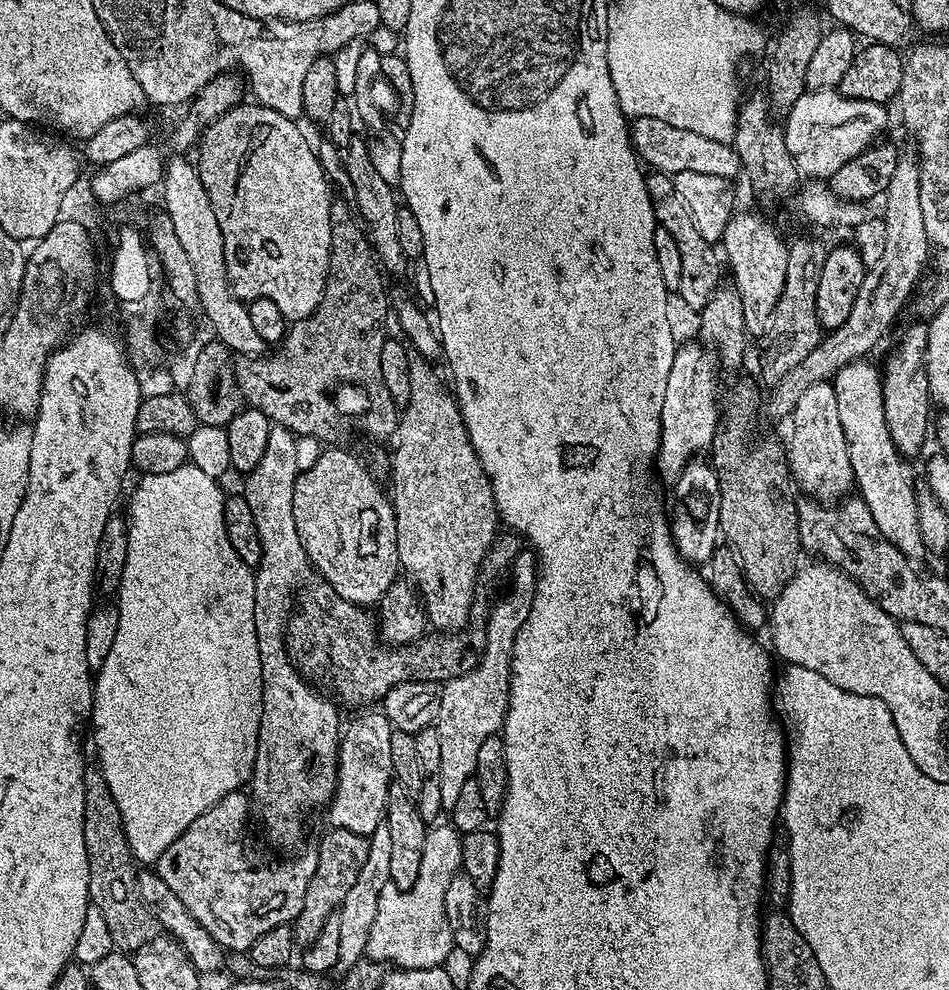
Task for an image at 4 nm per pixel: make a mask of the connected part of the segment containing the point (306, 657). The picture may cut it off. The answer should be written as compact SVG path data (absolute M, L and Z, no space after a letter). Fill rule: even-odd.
M310 580L307 581L308 604L297 603L289 615L284 645L296 670L304 671L309 677L325 676L341 705L349 704L355 710L375 705L372 704L375 700L383 701L391 688L408 680L425 680L431 684L453 680L474 670L486 650L488 626L483 611L473 611L463 630L432 634L436 636L421 638L415 644L385 646L380 639L377 617L373 613L371 616L367 607L346 602L325 580Z

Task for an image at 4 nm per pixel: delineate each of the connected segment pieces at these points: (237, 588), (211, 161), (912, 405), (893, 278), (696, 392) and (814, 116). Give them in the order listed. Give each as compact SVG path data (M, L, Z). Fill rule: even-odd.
M191 462L184 464L178 470L170 470L170 474L154 474L153 476L141 475L139 479L140 481L137 482L136 489L132 492L132 501L128 504L128 514L126 513L129 546L126 550L126 564L125 569L122 570L118 591L118 607L120 610L118 614L118 632L115 635L114 646L111 647L110 654L107 655L106 660L94 676L90 728L92 724L92 740L96 743L96 756L100 759L98 769L101 775L104 776L106 786L109 787L110 794L113 795L118 810L121 811L121 826L124 828L125 838L128 840L129 850L132 852L132 859L139 863L141 860L144 866L152 866L155 865L156 859L162 854L162 850L166 850L166 846L170 846L170 842L174 842L174 838L181 836L190 826L190 822L194 822L194 818L206 814L206 810L210 810L210 806L214 806L222 798L226 798L226 794L241 791L241 789L249 783L252 777L252 767L255 764L256 739L258 738L258 730L260 729L262 662L258 654L258 638L254 630L254 582L256 578L253 569L248 568L246 562L242 562L242 558L238 558L238 554L234 554L234 546L230 546L230 538L226 538L226 522L224 521L226 492L223 492L223 490L219 488L218 485L220 484L218 480L202 473L198 466Z
M241 102L205 128L198 141L198 151L200 150L198 167L202 186L206 186L206 194L210 194L210 206L214 206L214 218L218 218L218 230L222 230L224 257L228 270L228 287L239 300L245 302L258 298L270 298L270 302L275 302L278 305L278 310L282 310L282 314L289 322L306 318L322 302L322 294L328 277L328 263L332 253L330 210L334 203L334 197L328 193L330 181L320 165L317 149L313 145L308 145L308 140L304 137L300 126L297 121L287 120L285 116L278 114L278 110L270 110L255 102L249 102L249 104Z
M916 322L909 326L906 336L900 345L888 356L882 365L882 381L884 384L884 409L886 410L886 426L890 430L890 438L894 446L905 458L913 458L930 440L930 416L928 420L928 371L924 365L924 351L928 345L928 324Z
M915 149L900 152L894 176L884 195L886 206L882 219L886 226L886 247L878 262L869 265L864 273L857 301L850 317L841 329L833 329L831 338L823 337L814 350L806 354L805 361L792 366L773 383L774 394L770 406L778 416L789 417L797 399L806 394L810 386L831 383L842 366L867 357L895 322L904 304L913 297L924 264L928 260L930 245L922 222L921 172L919 155Z
M681 343L674 354L674 366L670 368L670 378L666 382L666 402L662 404L662 418L660 419L659 467L683 469L684 465L699 453L696 452L699 448L711 449L712 439L717 432L716 368L718 369L718 357L715 351L706 350L703 343L695 343Z
M839 90L835 92L810 92L806 91L804 96L798 98L794 103L793 109L790 110L782 124L786 150L794 158L796 167L801 173L808 178L827 178L833 176L846 162L858 158L867 148L872 147L881 139L884 127L888 124L889 109L878 102L862 102L861 100L851 100L842 95Z

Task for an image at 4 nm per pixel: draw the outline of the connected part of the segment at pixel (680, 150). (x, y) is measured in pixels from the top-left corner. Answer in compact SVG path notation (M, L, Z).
M635 117L630 124L630 135L637 157L657 173L675 174L682 170L691 170L698 174L718 174L727 180L741 175L740 159L731 143L714 142L714 138L694 134L694 130L670 126L670 122L662 122L662 118Z

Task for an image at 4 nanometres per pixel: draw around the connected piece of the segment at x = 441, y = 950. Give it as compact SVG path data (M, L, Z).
M440 822L428 828L426 842L422 850L422 870L418 870L418 882L412 888L403 890L388 883L378 894L378 910L374 914L374 922L370 926L368 951L366 956L377 960L385 966L395 966L400 970L410 968L439 968L443 965L448 949L453 947L450 922L446 918L446 890L450 887L450 878L461 871L462 842L461 833L452 827L451 823Z

